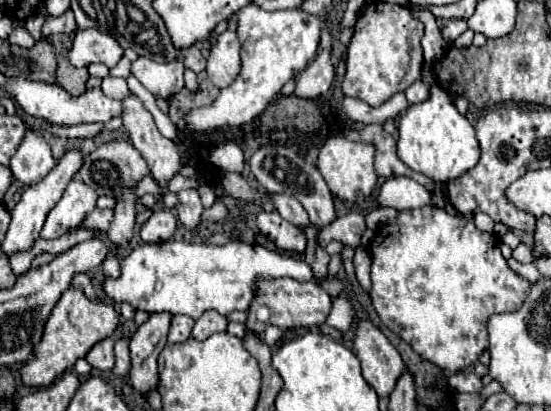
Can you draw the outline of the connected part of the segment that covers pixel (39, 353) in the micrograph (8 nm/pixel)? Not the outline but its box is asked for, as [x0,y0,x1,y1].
[21,287,119,387]

